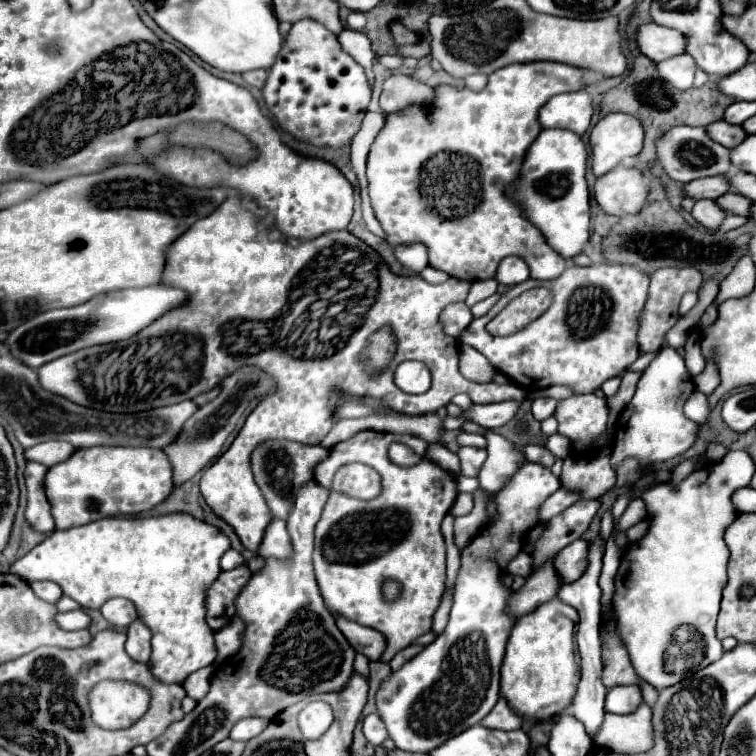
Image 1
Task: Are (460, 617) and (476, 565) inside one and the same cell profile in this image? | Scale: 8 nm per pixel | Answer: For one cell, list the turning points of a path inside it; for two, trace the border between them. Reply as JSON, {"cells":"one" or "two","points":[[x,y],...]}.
{"cells":"one","points":[[468,591]]}

